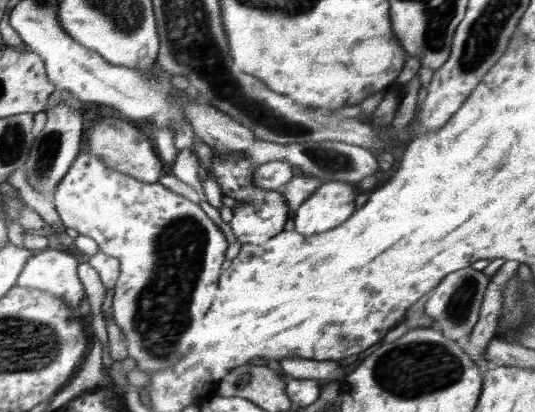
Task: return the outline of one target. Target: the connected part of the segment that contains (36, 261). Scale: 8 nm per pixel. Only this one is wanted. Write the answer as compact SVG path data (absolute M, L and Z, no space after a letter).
M48 248L32 253L17 278L22 288L34 288L50 292L62 298L70 308L78 310L80 301L86 297L84 285L77 274L78 260L66 249Z

